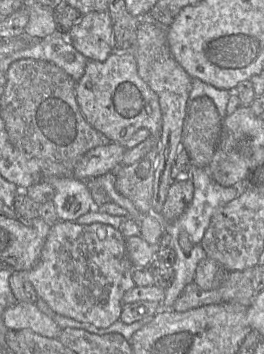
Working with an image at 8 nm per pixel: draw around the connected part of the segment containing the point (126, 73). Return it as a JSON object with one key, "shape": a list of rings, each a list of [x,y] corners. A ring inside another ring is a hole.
{"shape":[[[112,52],[103,62],[88,60],[83,76],[76,82],[76,100],[86,121],[95,130],[105,135],[110,143],[124,144],[142,128],[147,129],[156,141],[160,140],[162,113],[159,99],[139,76],[136,59],[132,52]]]}

